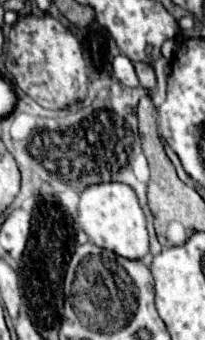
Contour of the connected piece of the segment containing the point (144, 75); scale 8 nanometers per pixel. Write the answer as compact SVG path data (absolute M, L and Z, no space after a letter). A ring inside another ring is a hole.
M134 63L140 85L146 89L154 89L156 87L156 75L154 75L154 67L150 63Z

